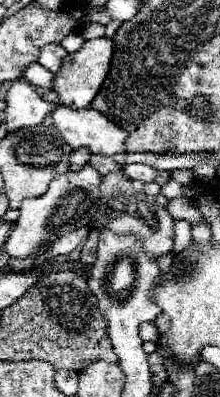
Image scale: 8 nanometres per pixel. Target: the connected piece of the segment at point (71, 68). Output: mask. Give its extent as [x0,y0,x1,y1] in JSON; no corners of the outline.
[53,37,113,109]

